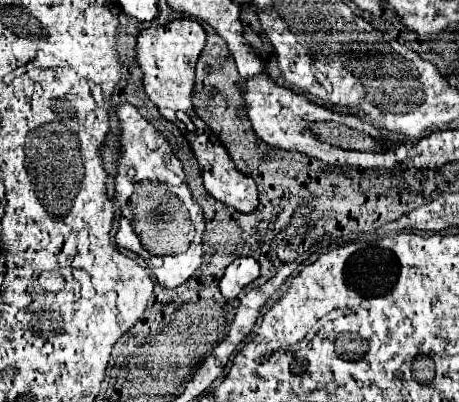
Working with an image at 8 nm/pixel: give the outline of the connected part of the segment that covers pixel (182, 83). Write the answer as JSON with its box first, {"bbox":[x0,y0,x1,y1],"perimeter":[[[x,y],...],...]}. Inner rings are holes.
{"bbox":[135,19,205,123],"perimeter":[[[175,19],[161,27],[143,29],[137,35],[135,61],[143,71],[145,93],[157,105],[159,113],[171,123],[177,121],[177,115],[175,115],[177,111],[193,107],[191,91],[195,81],[195,63],[203,45],[205,45],[205,31],[193,19]]]}

